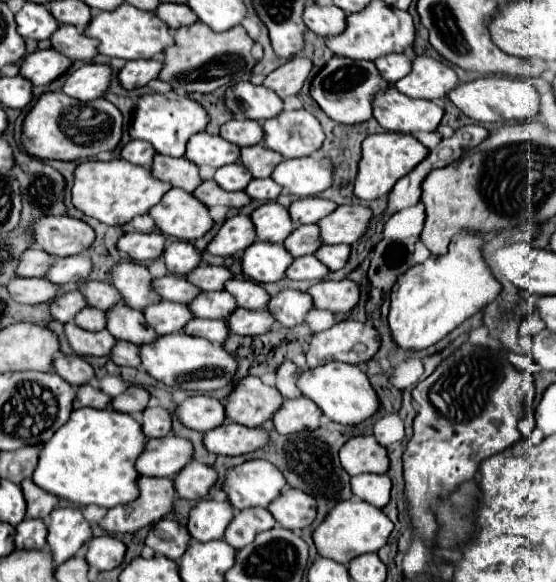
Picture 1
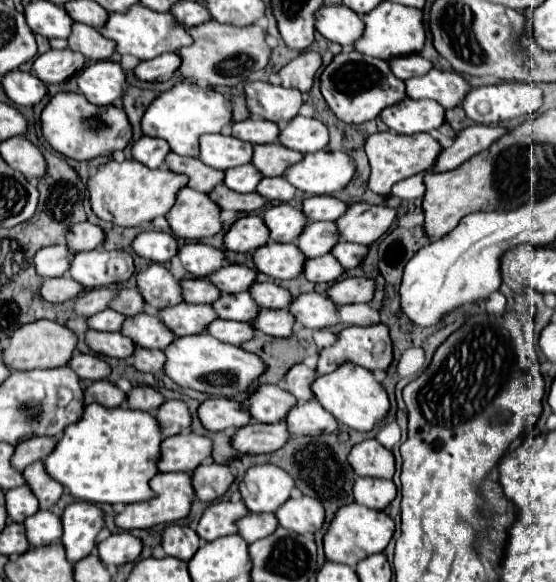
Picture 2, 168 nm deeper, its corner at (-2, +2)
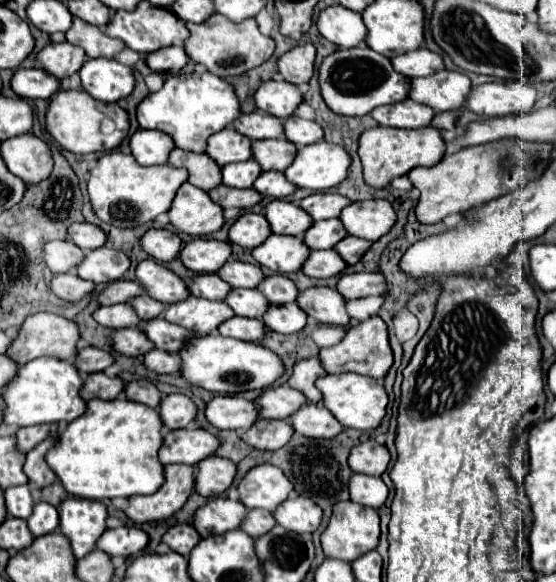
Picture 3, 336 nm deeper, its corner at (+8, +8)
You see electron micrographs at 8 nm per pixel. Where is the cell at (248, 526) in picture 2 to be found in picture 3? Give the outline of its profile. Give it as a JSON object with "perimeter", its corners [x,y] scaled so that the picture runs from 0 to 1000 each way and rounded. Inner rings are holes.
{"perimeter":[[[453,875],[453,878],[446,878],[446,888],[439,892],[439,902],[432,909],[460,926],[460,923],[482,916],[493,902],[496,902],[496,892],[493,892],[493,885],[486,878]]]}

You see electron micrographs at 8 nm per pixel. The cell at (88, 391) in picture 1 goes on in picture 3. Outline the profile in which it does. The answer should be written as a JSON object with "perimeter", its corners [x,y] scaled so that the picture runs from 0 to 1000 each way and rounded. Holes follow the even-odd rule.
{"perimeter":[[[165,641],[151,648],[147,682],[162,686],[209,686],[223,672],[223,655],[216,648],[194,648],[191,641]]]}

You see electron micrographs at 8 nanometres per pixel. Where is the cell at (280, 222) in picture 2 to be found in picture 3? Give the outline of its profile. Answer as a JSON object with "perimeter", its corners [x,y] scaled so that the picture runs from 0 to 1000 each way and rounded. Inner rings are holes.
{"perimeter":[[[496,342],[478,352],[478,376],[489,400],[504,404],[547,404],[547,397],[561,387],[561,373],[543,356],[511,342]]]}

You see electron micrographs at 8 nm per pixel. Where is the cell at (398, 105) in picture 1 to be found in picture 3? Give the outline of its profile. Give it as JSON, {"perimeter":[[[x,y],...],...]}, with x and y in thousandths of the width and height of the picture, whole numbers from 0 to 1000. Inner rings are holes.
{"perimeter":[[[727,170],[705,180],[687,180],[669,191],[669,201],[691,218],[719,218],[719,222],[755,222],[773,215],[781,191],[770,180],[755,180],[741,170]]]}

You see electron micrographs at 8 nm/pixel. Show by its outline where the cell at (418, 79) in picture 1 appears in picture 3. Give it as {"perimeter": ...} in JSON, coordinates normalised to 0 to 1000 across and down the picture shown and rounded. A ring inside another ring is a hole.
{"perimeter":[[[791,122],[777,132],[741,136],[737,170],[781,191],[820,191],[835,180],[845,153],[845,136],[835,125]]]}

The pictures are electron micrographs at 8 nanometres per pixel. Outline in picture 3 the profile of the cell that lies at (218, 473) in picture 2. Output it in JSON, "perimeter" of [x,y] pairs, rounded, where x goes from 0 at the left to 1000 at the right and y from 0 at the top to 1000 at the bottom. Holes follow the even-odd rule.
{"perimeter":[[[381,782],[353,802],[353,844],[367,854],[388,854],[403,847],[424,820],[424,796],[414,789]]]}

